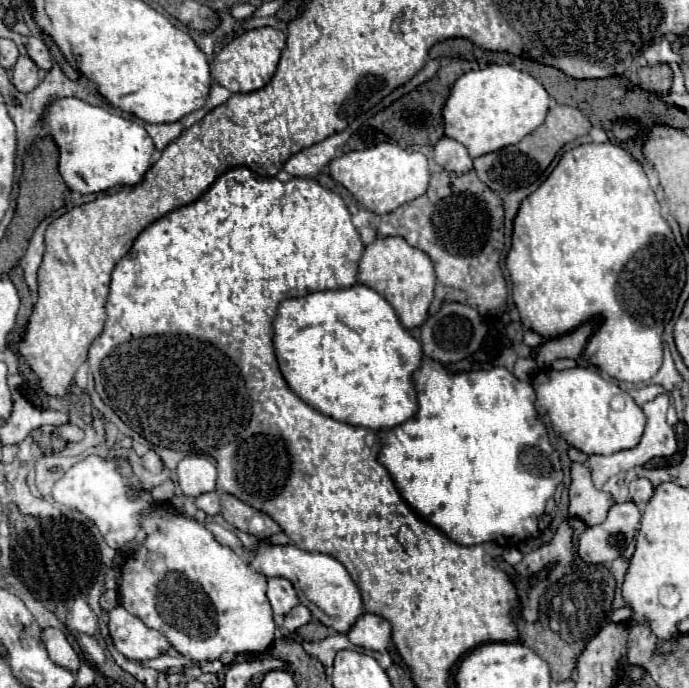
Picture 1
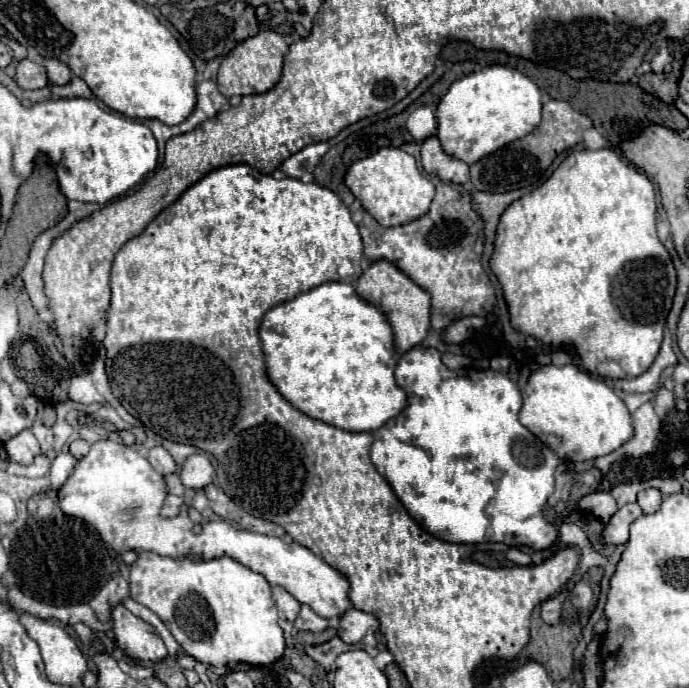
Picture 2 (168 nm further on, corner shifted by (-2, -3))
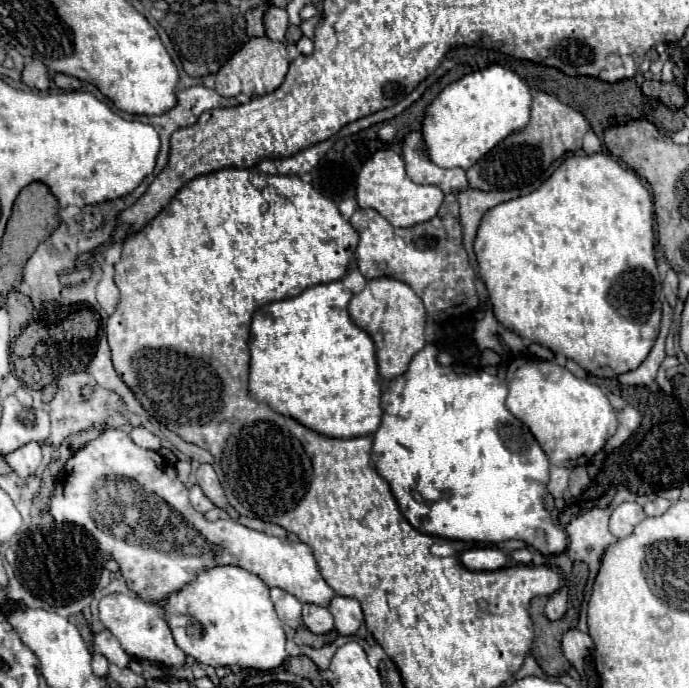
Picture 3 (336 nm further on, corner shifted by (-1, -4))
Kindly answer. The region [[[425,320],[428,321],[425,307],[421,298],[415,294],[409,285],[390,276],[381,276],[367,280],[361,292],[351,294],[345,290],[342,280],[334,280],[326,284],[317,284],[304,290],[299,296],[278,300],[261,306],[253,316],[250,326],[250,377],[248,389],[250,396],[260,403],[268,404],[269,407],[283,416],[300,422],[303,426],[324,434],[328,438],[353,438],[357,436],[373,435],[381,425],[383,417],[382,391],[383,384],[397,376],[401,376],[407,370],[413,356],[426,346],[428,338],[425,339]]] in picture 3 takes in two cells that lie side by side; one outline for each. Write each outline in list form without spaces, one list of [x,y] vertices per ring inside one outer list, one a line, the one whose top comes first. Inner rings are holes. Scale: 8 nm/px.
[[[390,276],[367,280],[361,292],[351,294],[348,311],[351,320],[368,332],[375,342],[383,384],[404,374],[413,356],[426,346],[425,320],[428,321],[428,318],[423,301],[401,280]]]
[[[342,280],[317,284],[299,296],[261,306],[250,326],[250,396],[283,416],[324,434],[328,438],[373,435],[383,417],[383,381],[377,364],[375,342],[349,317],[351,293]]]

